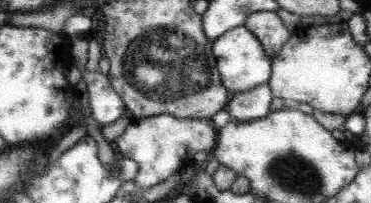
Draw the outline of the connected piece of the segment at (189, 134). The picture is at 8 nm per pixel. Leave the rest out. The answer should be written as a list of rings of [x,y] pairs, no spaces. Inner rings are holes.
[[[161,114],[131,120],[115,142],[125,158],[137,163],[136,175],[131,179],[133,185],[152,187],[170,177],[182,165],[192,163],[196,153],[210,153],[216,143],[215,137],[209,119],[186,120]]]

